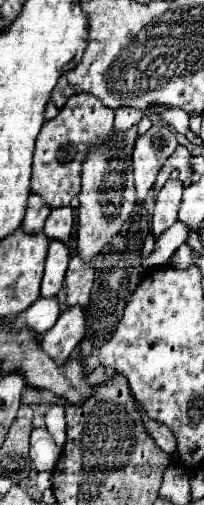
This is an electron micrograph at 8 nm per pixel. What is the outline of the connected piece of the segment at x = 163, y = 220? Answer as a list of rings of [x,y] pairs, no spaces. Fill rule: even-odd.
[[[167,179],[163,189],[159,191],[155,211],[153,211],[153,227],[151,227],[155,237],[159,237],[167,227],[171,227],[177,221],[181,193],[183,193],[181,179]]]

